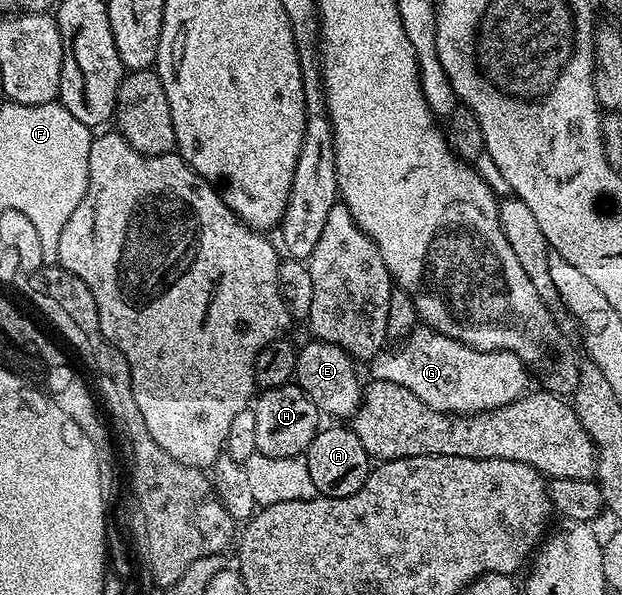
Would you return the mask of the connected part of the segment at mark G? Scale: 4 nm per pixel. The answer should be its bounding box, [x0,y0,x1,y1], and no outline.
[368,325,527,415]

